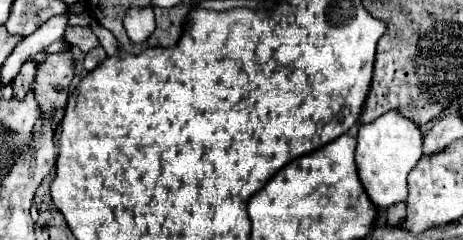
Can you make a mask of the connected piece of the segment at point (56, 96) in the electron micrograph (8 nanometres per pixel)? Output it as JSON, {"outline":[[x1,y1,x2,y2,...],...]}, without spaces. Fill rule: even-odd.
{"outline":[[70,44,66,46,66,50,48,54,44,62,38,62,32,90,36,94,42,118,54,118,60,110,64,110,72,78,74,78,74,58]]}

